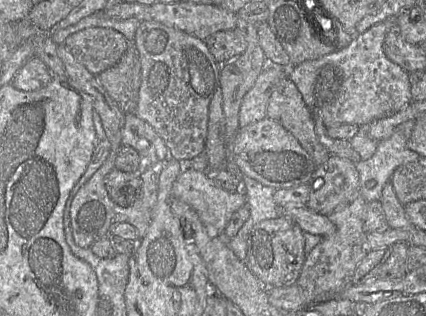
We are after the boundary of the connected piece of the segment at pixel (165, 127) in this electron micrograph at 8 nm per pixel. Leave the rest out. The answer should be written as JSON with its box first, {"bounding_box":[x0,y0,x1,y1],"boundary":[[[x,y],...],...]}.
{"bounding_box":[133,21,222,168],"boundary":[[[140,21],[133,45],[141,66],[141,85],[134,114],[148,123],[163,139],[170,159],[194,168],[192,160],[204,152],[209,104],[219,86],[222,65],[210,53],[206,41],[155,21]]]}

